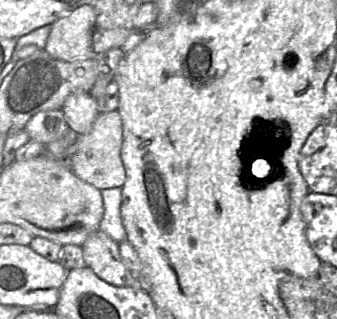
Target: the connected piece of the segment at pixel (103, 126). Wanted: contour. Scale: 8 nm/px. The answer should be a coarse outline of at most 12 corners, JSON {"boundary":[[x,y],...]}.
{"boundary":[[100,113],[79,135],[74,174],[99,190],[122,187],[122,121]]}

